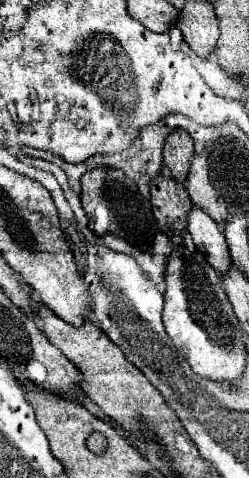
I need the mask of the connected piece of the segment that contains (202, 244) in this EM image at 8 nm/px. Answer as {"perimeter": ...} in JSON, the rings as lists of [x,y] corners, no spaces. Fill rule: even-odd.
{"perimeter":[[[197,206],[189,210],[187,232],[191,234],[197,250],[205,254],[205,258],[217,272],[225,272],[229,268],[231,256],[229,256],[223,230],[213,218],[209,218],[209,214],[205,214],[205,210]]]}

